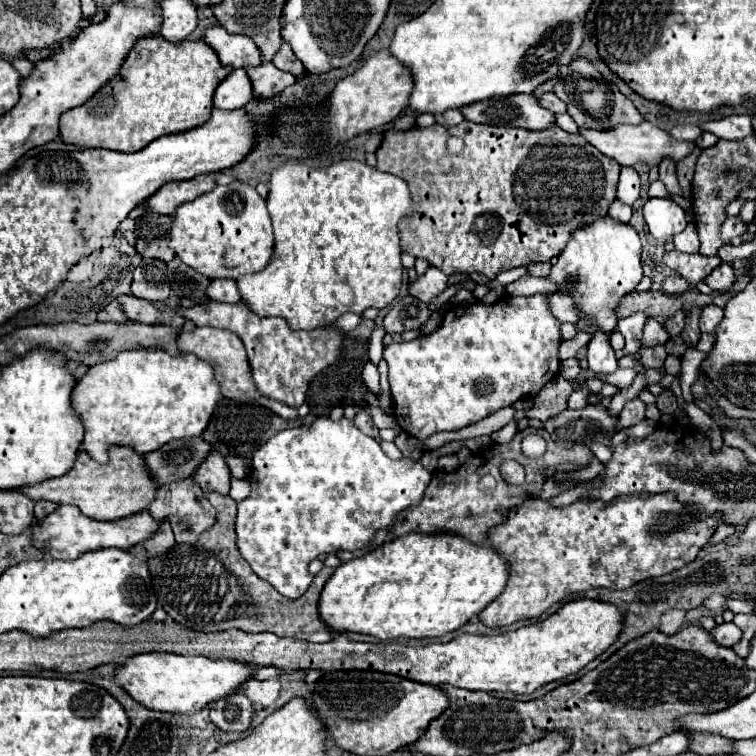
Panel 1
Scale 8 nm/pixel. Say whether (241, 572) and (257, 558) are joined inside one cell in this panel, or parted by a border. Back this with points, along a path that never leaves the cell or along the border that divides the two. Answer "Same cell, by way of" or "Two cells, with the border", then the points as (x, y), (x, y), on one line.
Two cells, with the border (237, 508), (235, 535), (238, 548), (244, 560), (250, 564), (252, 570), (262, 580), (272, 584), (282, 596), (293, 600)

